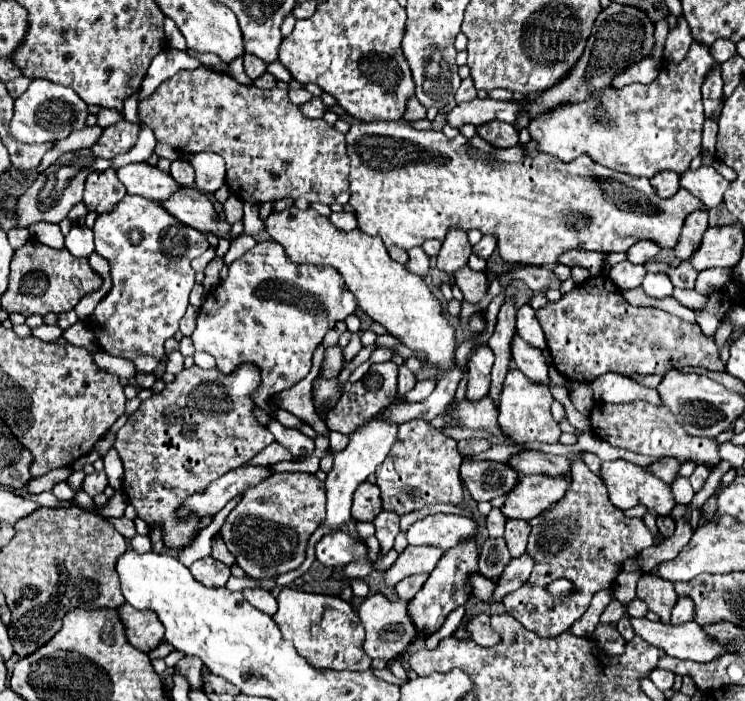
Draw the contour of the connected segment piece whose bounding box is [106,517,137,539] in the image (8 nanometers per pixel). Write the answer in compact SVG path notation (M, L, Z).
M125 517L111 518L106 521L127 539L132 539L137 534L134 522Z

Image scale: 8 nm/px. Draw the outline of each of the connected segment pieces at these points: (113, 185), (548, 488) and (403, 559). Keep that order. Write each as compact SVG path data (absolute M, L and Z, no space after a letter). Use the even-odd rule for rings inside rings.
M96 170L90 172L84 184L84 202L88 210L96 210L98 214L110 212L122 198L126 196L126 188L116 178L116 170Z
M522 476L514 490L506 496L500 508L506 518L532 520L544 512L552 502L562 500L568 490L570 478L548 478L548 476Z
M408 546L398 554L398 560L388 570L384 570L384 586L394 588L402 578L410 574L430 574L440 556L442 550L436 550L434 546Z

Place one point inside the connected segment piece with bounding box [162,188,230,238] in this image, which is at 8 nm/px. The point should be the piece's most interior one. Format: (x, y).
(190, 206)

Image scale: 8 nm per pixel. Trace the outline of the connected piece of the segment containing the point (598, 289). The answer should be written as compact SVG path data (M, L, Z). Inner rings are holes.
M608 276L588 278L584 284L574 286L574 290L562 294L558 302L548 302L536 310L536 318L546 334L554 366L570 380L592 382L606 372L624 376L662 374L668 368L684 366L724 370L714 338L704 336L700 326L660 308L628 304Z

